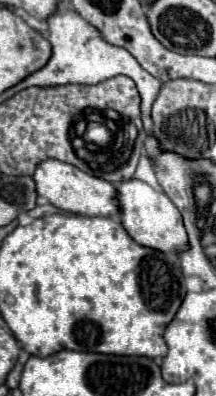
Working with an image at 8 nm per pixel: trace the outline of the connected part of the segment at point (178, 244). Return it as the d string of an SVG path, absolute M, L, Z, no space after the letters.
M147 156L141 157L134 177L130 181L118 183L116 189L122 209L122 225L136 243L162 253L176 253L176 255L184 251L184 247L188 247L188 233L184 231L184 221L180 219L180 211L164 195Z

